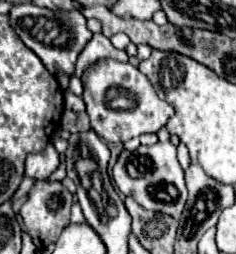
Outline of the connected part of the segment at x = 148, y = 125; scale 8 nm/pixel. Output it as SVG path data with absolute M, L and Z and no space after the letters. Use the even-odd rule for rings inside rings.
M98 60L84 72L86 112L90 116L92 130L106 142L126 142L140 134L156 134L174 116L174 108L160 100L150 80L132 64L118 60Z

